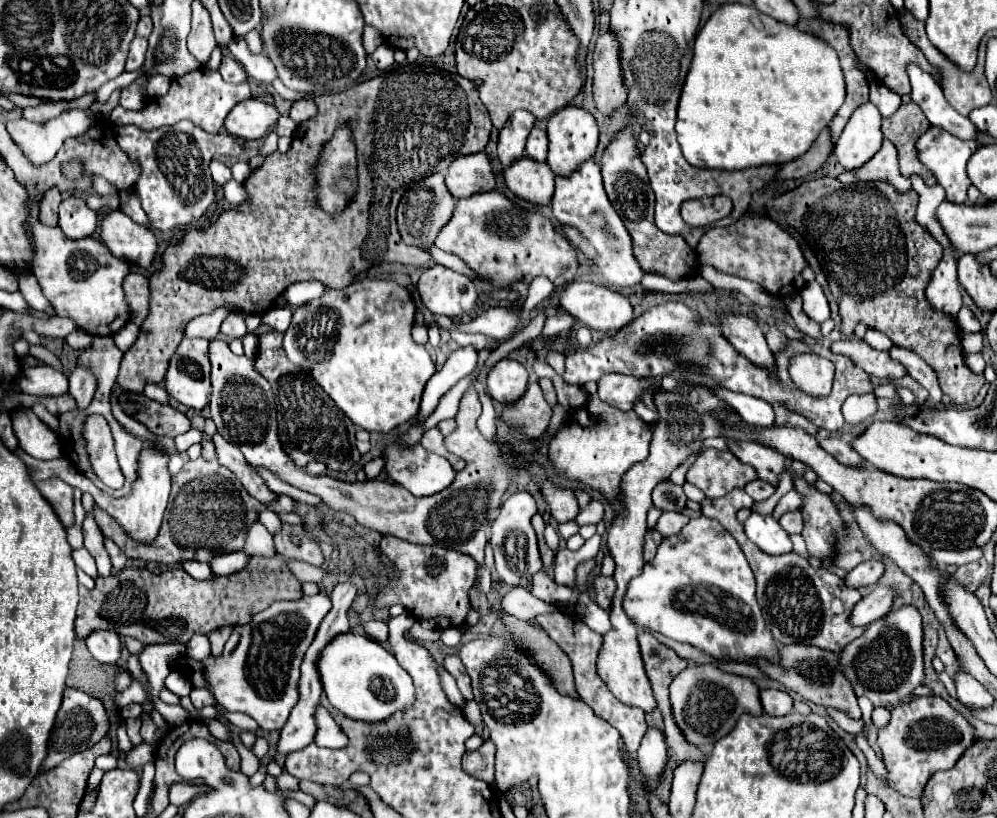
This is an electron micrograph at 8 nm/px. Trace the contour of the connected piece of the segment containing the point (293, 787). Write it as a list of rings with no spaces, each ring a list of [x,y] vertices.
[[[287,771],[277,777],[277,785],[281,791],[297,791],[299,789],[299,781],[293,775],[289,775]]]

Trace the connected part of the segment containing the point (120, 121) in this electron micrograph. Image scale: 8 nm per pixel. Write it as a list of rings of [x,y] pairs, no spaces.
[[[197,69],[191,71],[187,75],[175,77],[171,81],[171,89],[167,95],[159,97],[157,101],[149,101],[141,111],[126,110],[121,106],[116,106],[110,113],[109,119],[116,125],[137,125],[139,129],[151,131],[151,129],[159,129],[163,125],[173,125],[181,119],[191,119],[193,123],[197,123],[201,129],[205,129],[207,133],[219,133],[219,129],[223,127],[223,119],[225,115],[239,103],[251,97],[251,89],[249,83],[225,83],[223,77],[219,75],[219,71],[205,71],[205,69]]]

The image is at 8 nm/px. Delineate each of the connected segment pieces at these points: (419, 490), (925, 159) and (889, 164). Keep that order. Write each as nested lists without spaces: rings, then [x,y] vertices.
[[[399,439],[391,441],[385,451],[383,451],[383,461],[385,461],[385,469],[387,469],[387,475],[403,485],[405,489],[409,489],[413,495],[417,497],[423,497],[423,495],[433,495],[445,487],[449,487],[449,483],[453,481],[455,477],[455,469],[451,467],[451,463],[441,457],[441,455],[435,455],[431,451],[427,451],[421,443],[417,445],[411,445],[411,447],[399,447]]]
[[[929,127],[915,143],[917,153],[919,153],[919,161],[935,175],[937,183],[947,191],[947,201],[951,203],[965,203],[967,201],[967,189],[971,185],[967,173],[965,173],[965,165],[967,159],[975,153],[977,143],[975,141],[961,141],[959,137],[947,133],[943,127]]]
[[[883,139],[881,149],[873,155],[871,161],[867,161],[863,167],[859,167],[855,171],[841,173],[837,179],[845,185],[859,183],[859,181],[885,181],[885,183],[891,183],[891,187],[895,187],[895,191],[899,191],[899,195],[913,189],[909,177],[901,175],[901,171],[899,171],[897,149],[889,139]]]

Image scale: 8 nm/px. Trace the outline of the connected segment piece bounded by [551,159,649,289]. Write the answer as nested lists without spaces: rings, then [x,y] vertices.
[[[591,159],[579,167],[579,171],[571,173],[569,177],[555,179],[555,195],[553,195],[553,215],[559,227],[575,227],[597,251],[597,257],[587,257],[587,267],[603,281],[603,285],[613,289],[627,289],[635,287],[643,281],[649,271],[639,267],[639,261],[631,249],[631,235],[627,227],[623,227],[623,219],[619,219],[617,211],[613,209],[611,201],[605,195],[599,165]]]

